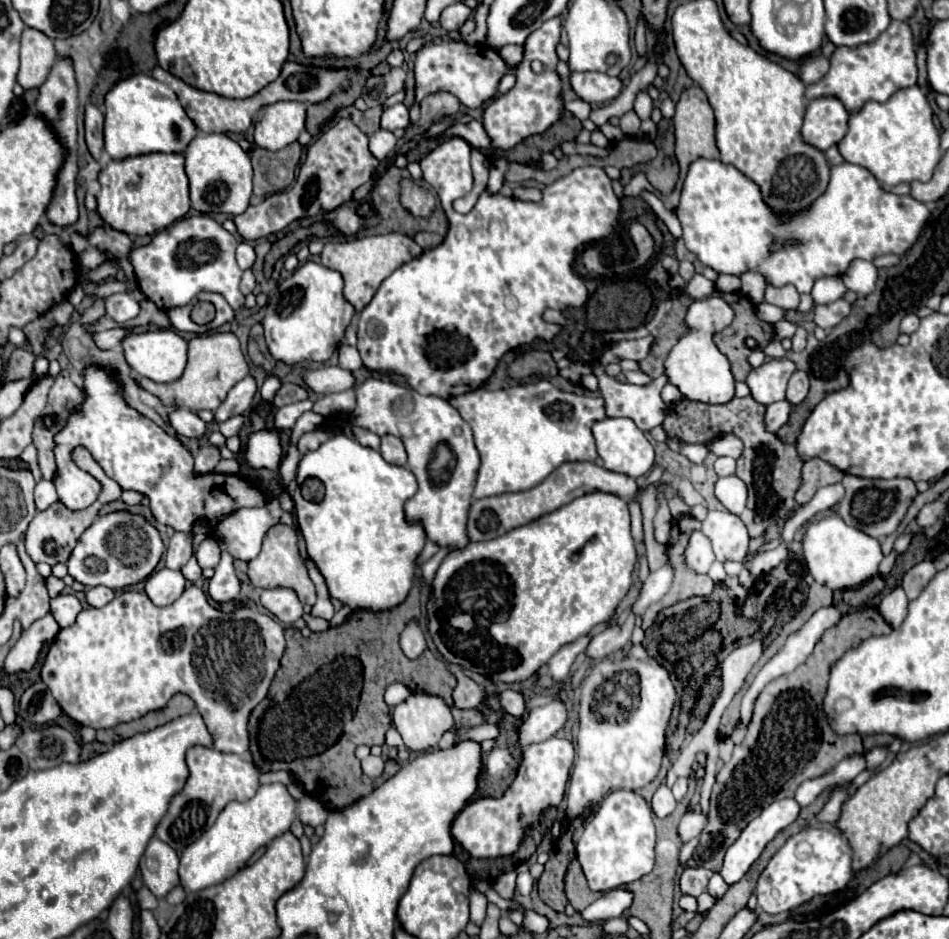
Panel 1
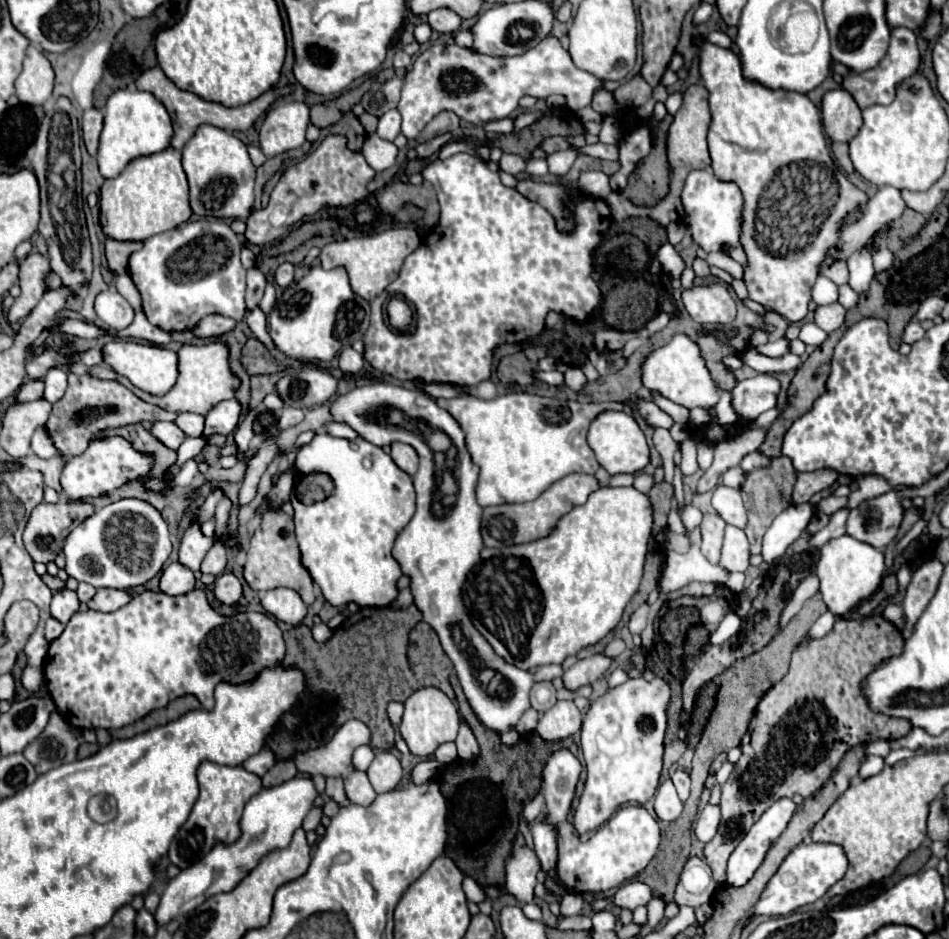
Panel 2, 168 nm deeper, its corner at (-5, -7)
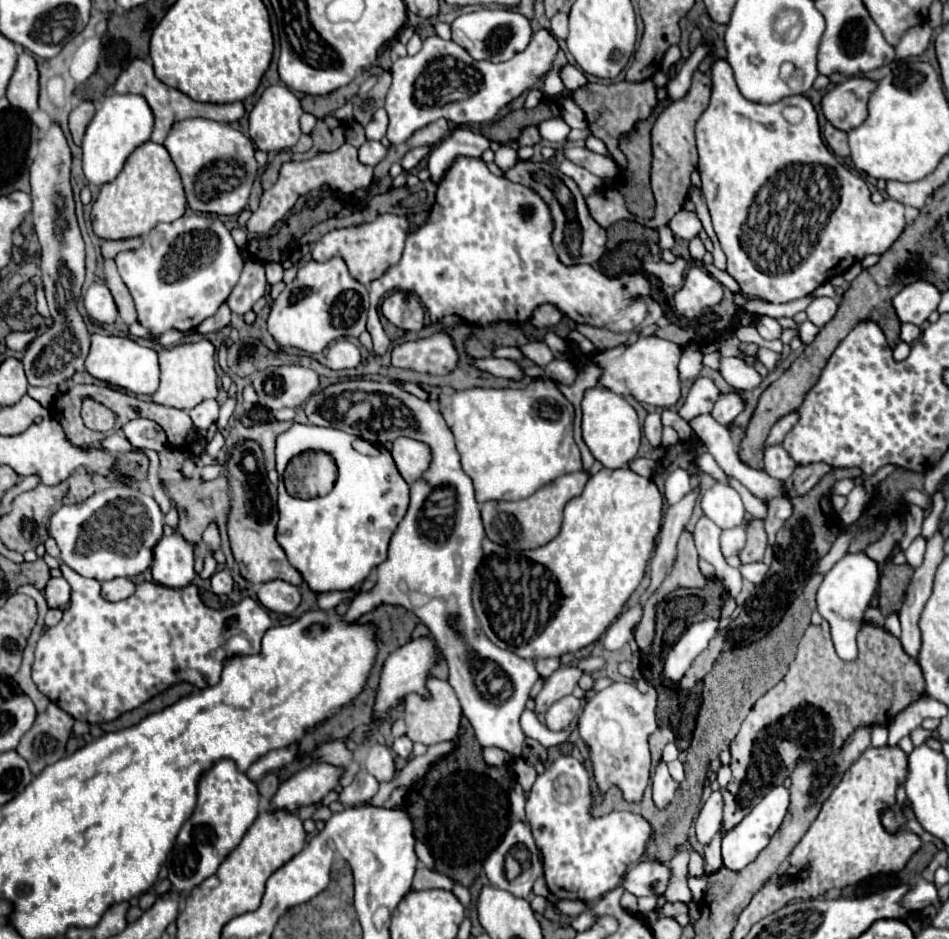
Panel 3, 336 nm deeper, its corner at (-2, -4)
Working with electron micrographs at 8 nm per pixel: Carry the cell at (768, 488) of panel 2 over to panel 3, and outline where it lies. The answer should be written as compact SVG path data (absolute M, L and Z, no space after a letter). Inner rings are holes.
M749 519L747 527L747 545L741 551L741 563L751 563L751 561L761 561L765 555L767 547L767 533L765 533L765 523L763 519Z

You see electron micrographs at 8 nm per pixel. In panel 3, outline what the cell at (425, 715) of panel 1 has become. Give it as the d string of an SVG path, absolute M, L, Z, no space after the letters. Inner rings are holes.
M429 677L425 687L431 693L429 699L421 697L419 693L409 693L405 697L405 711L401 713L401 717L407 725L407 737L423 745L437 745L443 741L453 741L457 737L457 729L461 721L461 707L459 707L453 687L447 681L441 681L437 677Z

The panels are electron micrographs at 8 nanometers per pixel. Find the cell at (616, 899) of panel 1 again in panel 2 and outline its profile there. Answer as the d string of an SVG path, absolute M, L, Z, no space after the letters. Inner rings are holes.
M628 882L622 888L618 888L618 892L614 894L614 904L618 908L638 908L648 904L652 898L652 890L650 886L642 884L642 882Z

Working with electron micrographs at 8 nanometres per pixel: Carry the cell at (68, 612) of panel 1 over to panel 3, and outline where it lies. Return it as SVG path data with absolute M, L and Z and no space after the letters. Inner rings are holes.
M51 577L47 587L45 587L45 599L47 599L51 609L65 609L69 605L69 601L71 601L69 583L63 577L59 577L59 579Z

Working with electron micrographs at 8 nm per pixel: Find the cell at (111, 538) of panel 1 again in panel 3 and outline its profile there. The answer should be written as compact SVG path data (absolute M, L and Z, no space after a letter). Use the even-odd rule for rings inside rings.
M113 485L95 493L83 503L63 505L51 517L49 535L59 545L61 561L83 577L91 577L101 583L117 579L117 577L135 577L143 573L145 569L149 569L153 563L153 549L163 537L163 513L151 495L145 495L129 485Z

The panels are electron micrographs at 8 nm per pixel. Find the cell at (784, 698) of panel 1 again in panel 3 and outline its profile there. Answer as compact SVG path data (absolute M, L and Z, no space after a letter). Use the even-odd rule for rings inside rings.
M823 621L821 625L809 625L805 635L799 641L797 657L789 665L787 675L777 683L771 691L757 699L753 709L749 711L747 719L743 721L737 737L731 743L731 771L733 777L729 785L723 789L723 829L721 837L731 831L735 825L743 821L745 815L773 789L775 785L783 785L787 777L793 775L799 757L809 761L823 761L831 751L839 751L847 737L857 727L873 727L873 725L887 725L891 723L903 709L911 703L919 701L923 695L923 673L919 663L911 659L901 641L877 627L873 623L863 623L857 633L859 655L855 661L843 661L835 647L829 633L829 623Z

